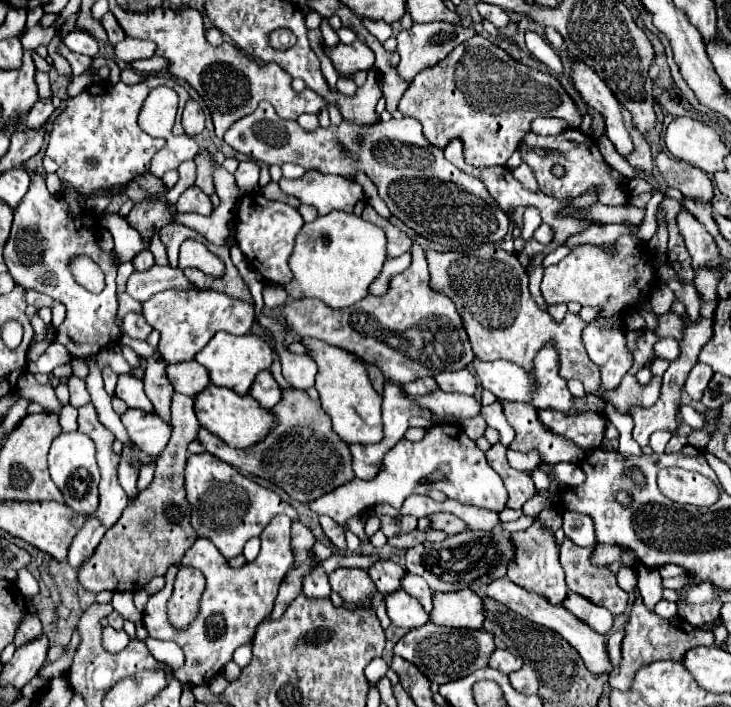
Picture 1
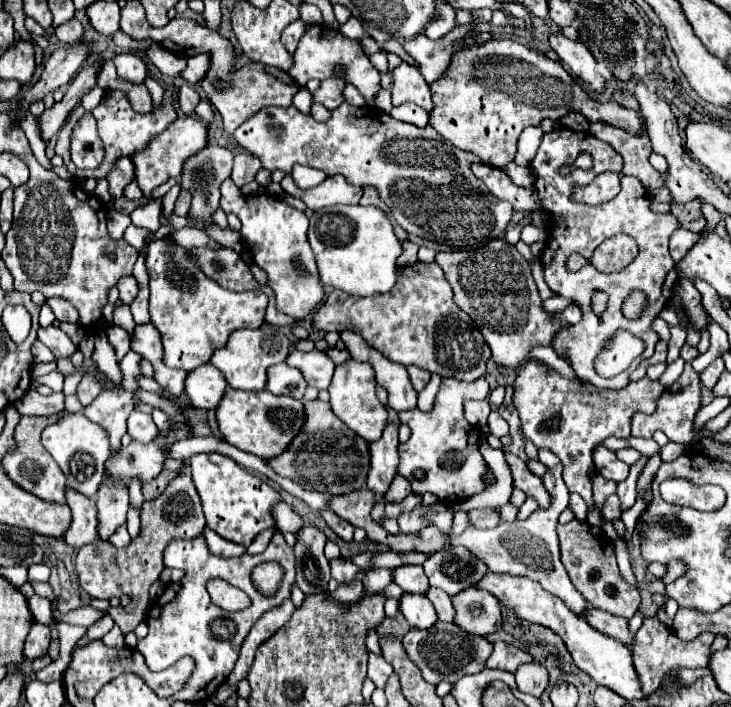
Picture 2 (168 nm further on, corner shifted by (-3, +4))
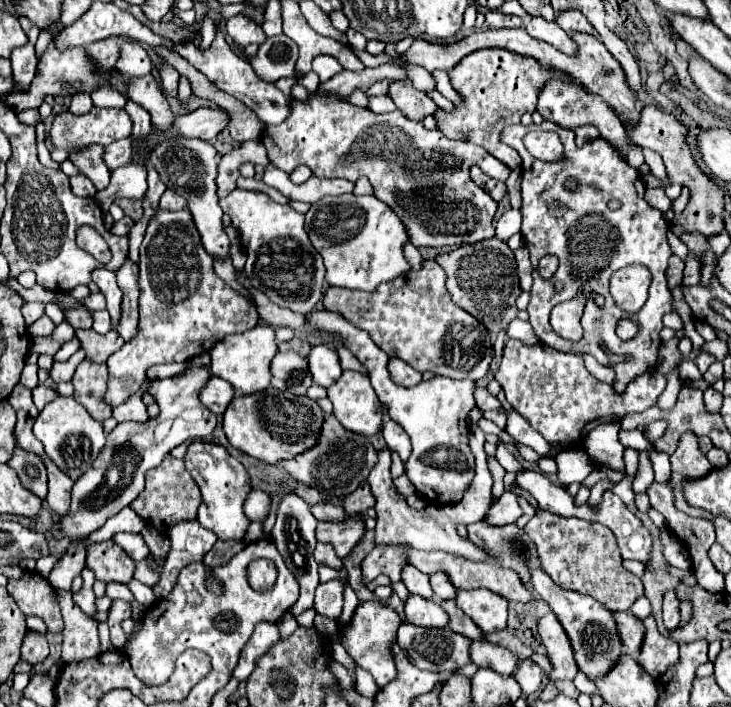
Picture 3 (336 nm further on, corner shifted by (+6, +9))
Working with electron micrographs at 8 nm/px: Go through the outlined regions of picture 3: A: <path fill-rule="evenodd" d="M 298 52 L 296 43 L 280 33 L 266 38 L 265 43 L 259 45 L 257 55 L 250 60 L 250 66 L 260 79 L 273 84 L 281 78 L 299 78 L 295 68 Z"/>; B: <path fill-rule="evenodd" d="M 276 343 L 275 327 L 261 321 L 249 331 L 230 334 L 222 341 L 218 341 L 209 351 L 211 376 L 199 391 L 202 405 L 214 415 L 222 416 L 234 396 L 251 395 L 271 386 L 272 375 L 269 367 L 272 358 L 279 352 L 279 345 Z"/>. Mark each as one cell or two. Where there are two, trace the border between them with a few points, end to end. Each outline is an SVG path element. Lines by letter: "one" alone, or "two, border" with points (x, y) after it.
A: one
B: two, border (211, 375), (213, 374), (227, 381), (233, 387), (236, 394)

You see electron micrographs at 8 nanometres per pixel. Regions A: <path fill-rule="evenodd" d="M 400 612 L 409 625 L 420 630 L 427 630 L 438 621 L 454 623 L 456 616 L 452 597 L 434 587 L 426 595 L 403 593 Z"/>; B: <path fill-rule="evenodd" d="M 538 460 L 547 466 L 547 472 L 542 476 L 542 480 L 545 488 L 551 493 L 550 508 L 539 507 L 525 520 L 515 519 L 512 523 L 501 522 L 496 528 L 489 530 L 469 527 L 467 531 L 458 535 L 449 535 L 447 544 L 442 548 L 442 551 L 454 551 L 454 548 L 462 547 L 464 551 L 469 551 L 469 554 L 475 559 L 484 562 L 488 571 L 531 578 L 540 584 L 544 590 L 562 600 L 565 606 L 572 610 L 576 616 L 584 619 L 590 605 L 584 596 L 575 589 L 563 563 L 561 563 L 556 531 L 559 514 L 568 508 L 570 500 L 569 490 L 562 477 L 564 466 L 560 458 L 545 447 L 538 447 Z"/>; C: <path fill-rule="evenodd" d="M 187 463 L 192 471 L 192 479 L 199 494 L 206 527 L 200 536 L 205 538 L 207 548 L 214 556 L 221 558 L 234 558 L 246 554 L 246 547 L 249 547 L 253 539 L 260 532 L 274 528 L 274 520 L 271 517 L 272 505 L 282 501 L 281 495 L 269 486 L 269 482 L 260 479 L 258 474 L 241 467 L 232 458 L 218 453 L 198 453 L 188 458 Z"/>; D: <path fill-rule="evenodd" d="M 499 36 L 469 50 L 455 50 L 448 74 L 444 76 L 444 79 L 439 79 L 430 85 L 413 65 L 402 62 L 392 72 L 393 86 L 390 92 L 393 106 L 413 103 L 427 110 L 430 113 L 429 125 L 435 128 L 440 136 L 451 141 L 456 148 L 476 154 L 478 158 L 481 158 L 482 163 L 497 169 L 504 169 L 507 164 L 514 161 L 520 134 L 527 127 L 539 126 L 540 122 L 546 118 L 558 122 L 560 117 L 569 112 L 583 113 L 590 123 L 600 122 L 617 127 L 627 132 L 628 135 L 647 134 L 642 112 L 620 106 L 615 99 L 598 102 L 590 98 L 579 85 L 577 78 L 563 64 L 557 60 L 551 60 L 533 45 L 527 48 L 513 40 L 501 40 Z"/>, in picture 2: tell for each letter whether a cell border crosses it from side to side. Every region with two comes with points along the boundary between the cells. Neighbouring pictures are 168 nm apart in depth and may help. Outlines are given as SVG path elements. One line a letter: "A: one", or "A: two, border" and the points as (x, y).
A: two, border (426, 594), (426, 597), (435, 608), (438, 620)
B: one
C: two, border (206, 527), (225, 539), (245, 547)
D: two, border (430, 85), (429, 89), (433, 106), (429, 112)

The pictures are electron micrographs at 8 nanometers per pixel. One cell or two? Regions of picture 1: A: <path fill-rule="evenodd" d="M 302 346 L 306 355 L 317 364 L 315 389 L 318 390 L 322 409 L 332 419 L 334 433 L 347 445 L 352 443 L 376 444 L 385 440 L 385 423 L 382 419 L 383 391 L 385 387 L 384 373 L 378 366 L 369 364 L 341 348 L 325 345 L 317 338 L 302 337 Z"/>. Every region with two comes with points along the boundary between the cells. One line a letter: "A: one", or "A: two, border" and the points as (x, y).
A: two, border (369, 364), (366, 371), (371, 385), (382, 395)

